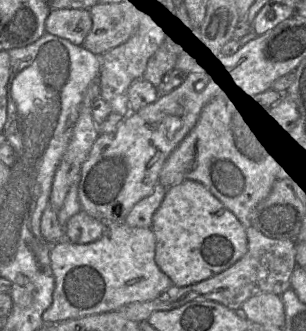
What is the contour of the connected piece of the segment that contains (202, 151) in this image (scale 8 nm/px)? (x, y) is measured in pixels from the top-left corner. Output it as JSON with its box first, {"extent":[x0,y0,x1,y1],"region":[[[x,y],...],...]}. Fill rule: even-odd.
{"extent":[158,101,280,227],"region":[[[251,101],[235,104],[210,104],[202,109],[198,121],[192,131],[166,159],[159,174],[158,184],[168,189],[184,181],[194,181],[200,183],[206,187],[229,211],[231,211],[245,227],[248,227],[251,212],[260,202],[265,200],[270,195],[272,188],[278,181],[280,168],[280,129],[276,123],[263,120],[256,112],[255,105]]]}

